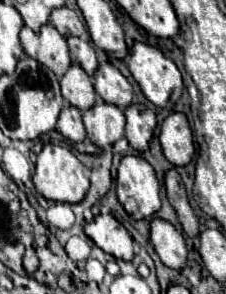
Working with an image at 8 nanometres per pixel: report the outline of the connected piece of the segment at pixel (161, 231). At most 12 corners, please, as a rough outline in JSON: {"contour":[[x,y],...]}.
{"contour":[[153,219],[149,241],[165,267],[187,265],[185,239],[171,223]]}

